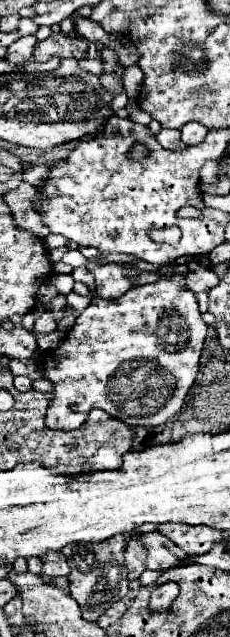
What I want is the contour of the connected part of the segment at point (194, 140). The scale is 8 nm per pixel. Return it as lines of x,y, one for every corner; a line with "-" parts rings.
188,122
182,128
182,142
186,146
196,146
206,138
206,134
208,134
208,128
204,128
200,122

